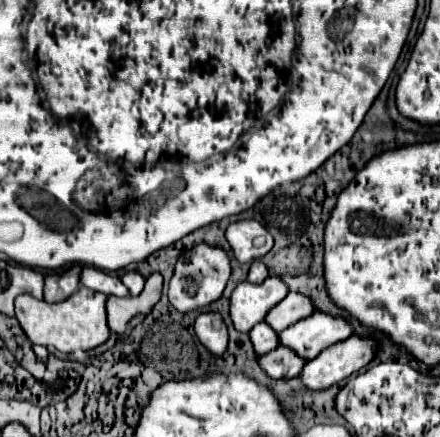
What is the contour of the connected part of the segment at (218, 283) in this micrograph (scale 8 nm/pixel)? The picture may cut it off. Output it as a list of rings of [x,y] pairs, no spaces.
[[[200,243],[190,251],[186,251],[176,263],[174,277],[170,279],[170,289],[168,289],[170,305],[180,313],[188,313],[198,307],[208,307],[216,299],[220,299],[228,277],[230,277],[230,261],[226,257],[226,251],[222,251],[220,247],[210,247],[206,243]]]

